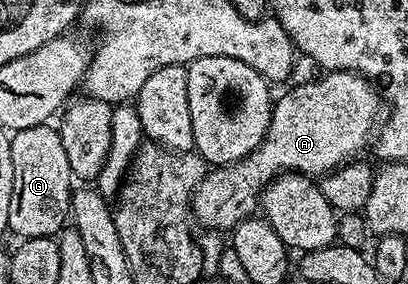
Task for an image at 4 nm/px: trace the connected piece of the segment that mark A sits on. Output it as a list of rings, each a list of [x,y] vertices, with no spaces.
[[[332,70],[314,78],[311,82],[302,82],[291,88],[287,94],[277,95],[270,111],[270,127],[255,153],[233,162],[230,166],[207,169],[205,176],[194,190],[194,216],[199,226],[205,226],[210,232],[233,231],[244,219],[251,217],[259,209],[263,190],[283,172],[293,172],[307,176],[321,176],[337,170],[339,166],[357,159],[366,146],[370,133],[375,133],[378,118],[380,94],[370,79],[354,74],[351,70]]]

